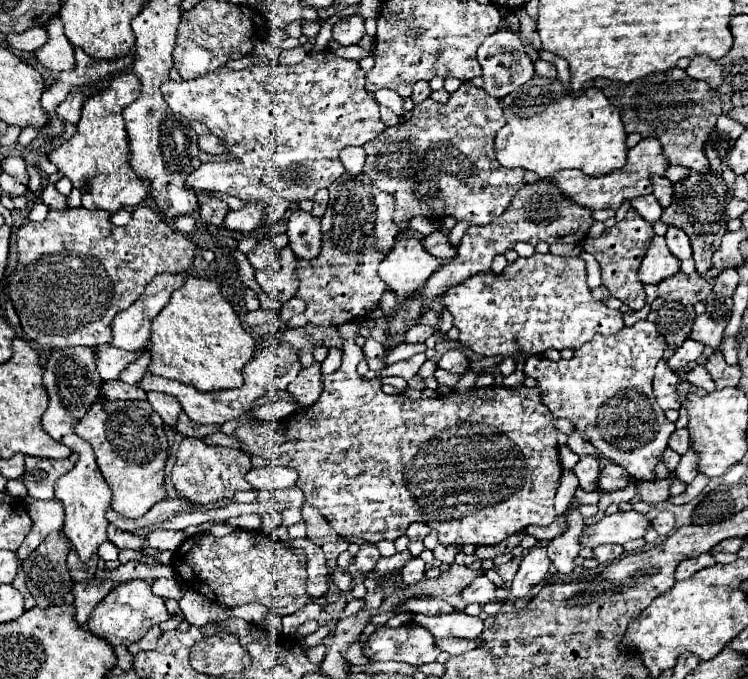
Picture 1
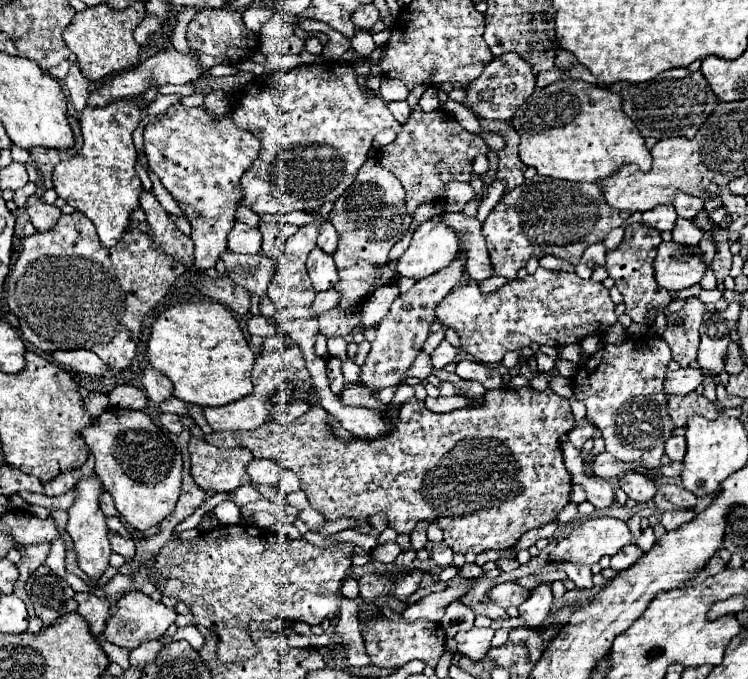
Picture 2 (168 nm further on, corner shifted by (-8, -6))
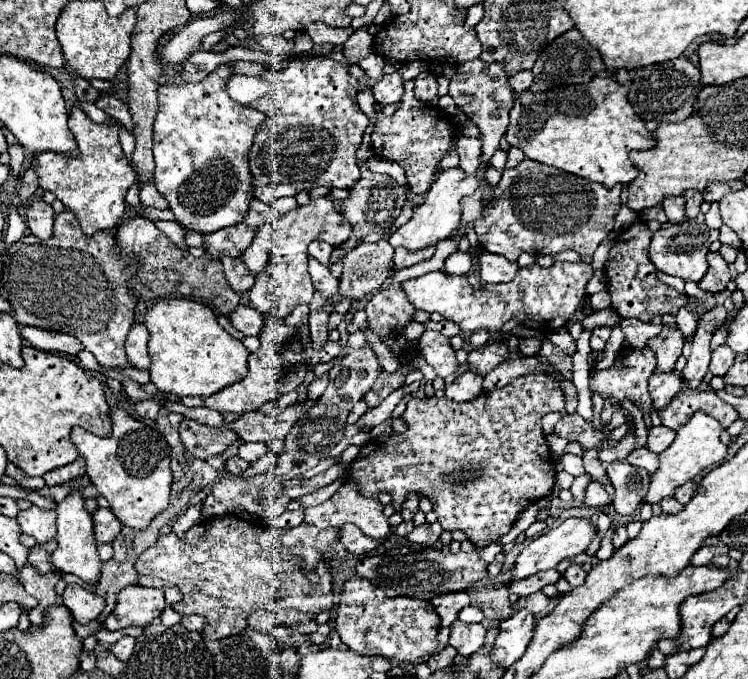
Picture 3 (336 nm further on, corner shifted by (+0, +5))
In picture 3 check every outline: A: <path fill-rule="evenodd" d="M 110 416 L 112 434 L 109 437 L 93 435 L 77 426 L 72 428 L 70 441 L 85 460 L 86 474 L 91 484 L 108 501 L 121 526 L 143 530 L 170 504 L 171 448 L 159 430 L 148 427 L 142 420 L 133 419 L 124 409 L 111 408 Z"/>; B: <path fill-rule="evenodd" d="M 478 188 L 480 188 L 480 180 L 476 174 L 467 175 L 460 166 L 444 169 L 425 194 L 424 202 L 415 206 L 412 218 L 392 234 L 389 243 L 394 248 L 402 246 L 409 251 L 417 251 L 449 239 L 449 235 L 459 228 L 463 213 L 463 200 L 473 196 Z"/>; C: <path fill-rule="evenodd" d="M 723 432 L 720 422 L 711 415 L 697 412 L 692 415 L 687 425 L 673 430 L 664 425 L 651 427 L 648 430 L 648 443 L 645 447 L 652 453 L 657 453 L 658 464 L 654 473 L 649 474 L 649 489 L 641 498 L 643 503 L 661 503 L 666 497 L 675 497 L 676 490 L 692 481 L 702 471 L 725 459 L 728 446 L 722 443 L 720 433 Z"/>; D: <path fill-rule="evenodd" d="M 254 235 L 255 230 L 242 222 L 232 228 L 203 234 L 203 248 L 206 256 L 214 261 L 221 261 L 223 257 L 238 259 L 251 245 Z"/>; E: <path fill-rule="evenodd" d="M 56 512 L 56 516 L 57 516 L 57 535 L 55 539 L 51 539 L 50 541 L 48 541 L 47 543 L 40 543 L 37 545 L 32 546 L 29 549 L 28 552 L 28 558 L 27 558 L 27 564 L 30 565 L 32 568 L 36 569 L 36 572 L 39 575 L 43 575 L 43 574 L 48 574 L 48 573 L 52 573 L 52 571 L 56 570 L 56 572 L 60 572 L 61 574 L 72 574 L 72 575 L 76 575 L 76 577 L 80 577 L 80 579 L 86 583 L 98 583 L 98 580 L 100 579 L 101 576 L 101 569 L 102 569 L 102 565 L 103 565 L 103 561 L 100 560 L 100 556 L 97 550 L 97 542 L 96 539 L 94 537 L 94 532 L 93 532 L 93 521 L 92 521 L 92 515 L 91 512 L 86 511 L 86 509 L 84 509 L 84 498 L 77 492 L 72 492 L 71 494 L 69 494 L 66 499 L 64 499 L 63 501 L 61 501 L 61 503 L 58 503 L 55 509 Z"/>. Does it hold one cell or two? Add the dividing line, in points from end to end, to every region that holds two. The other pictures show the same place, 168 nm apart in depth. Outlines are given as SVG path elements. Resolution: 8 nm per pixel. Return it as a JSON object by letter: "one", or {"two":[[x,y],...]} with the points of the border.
{"A":"one","B":"one","C":{"two":[[676,430],[671,443],[658,455]]},"D":"one","E":{"two":[[55,539],[56,547],[48,558],[55,569]]}}

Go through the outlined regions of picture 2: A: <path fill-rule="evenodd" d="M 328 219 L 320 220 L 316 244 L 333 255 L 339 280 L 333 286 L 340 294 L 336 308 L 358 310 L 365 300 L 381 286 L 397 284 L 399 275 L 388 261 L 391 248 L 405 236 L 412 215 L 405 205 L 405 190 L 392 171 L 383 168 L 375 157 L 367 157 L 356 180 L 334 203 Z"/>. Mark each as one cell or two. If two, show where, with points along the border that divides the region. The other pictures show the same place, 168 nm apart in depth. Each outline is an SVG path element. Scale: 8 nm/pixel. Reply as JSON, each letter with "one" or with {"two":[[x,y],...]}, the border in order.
{"A":{"two":[[329,218],[337,234],[337,244],[333,254]]}}

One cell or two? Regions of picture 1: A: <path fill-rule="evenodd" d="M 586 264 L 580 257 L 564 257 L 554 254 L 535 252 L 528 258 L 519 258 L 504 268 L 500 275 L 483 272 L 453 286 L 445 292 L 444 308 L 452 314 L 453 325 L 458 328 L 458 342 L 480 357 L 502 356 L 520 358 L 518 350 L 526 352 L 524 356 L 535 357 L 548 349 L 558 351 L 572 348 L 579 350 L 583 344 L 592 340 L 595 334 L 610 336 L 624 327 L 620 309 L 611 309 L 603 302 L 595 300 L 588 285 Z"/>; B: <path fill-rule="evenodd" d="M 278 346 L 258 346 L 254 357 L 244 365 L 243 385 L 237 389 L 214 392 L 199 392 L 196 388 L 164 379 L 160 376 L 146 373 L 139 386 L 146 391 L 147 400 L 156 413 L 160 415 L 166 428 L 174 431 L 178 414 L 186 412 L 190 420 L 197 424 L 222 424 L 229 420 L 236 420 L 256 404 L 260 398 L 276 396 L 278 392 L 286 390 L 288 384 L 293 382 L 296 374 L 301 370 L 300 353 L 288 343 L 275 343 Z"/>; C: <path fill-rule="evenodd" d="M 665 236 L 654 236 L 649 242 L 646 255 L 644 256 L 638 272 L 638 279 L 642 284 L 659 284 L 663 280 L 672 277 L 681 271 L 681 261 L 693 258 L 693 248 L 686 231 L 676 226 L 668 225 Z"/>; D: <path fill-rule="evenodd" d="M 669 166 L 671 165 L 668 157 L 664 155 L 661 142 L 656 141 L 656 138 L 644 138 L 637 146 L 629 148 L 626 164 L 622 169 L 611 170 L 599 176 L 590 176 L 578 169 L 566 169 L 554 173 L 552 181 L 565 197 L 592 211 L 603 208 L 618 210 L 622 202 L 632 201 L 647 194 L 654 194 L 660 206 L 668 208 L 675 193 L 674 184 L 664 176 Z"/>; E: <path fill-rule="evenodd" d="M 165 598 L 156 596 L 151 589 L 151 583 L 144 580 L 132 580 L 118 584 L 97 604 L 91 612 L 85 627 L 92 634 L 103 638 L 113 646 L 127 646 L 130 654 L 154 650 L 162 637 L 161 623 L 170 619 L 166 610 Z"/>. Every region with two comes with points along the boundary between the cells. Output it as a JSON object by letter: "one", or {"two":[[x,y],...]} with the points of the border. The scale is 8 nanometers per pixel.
{"A":"one","B":{"two":[[146,392],[149,390],[164,391],[176,399],[182,410]]},"C":{"two":[[664,237],[667,248],[680,261]]},"D":{"two":[[663,176],[653,175],[650,178],[652,185],[651,193]]},"E":{"two":[[159,626],[154,625],[127,647]]}}

